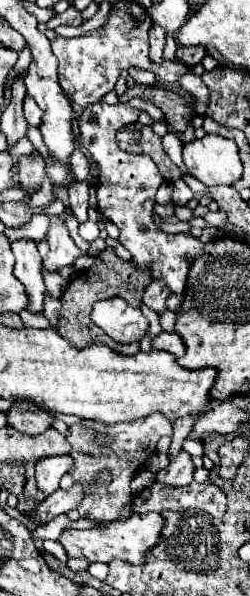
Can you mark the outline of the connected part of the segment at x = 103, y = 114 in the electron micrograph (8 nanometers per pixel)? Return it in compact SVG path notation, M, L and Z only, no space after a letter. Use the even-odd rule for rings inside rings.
M103 101L89 105L85 113L79 115L79 131L81 131L81 143L91 153L95 163L99 165L99 185L97 185L97 199L99 199L99 211L103 217L107 217L111 223L115 223L121 231L119 241L131 251L133 263L139 267L151 269L153 277L159 277L167 283L167 287L173 293L183 293L187 273L191 263L185 259L185 255L191 255L193 259L203 253L203 243L187 233L163 233L151 219L153 205L155 205L155 193L163 181L157 165L147 155L135 155L119 149L115 135L125 125L135 123L139 117L139 111L131 105L107 105Z

